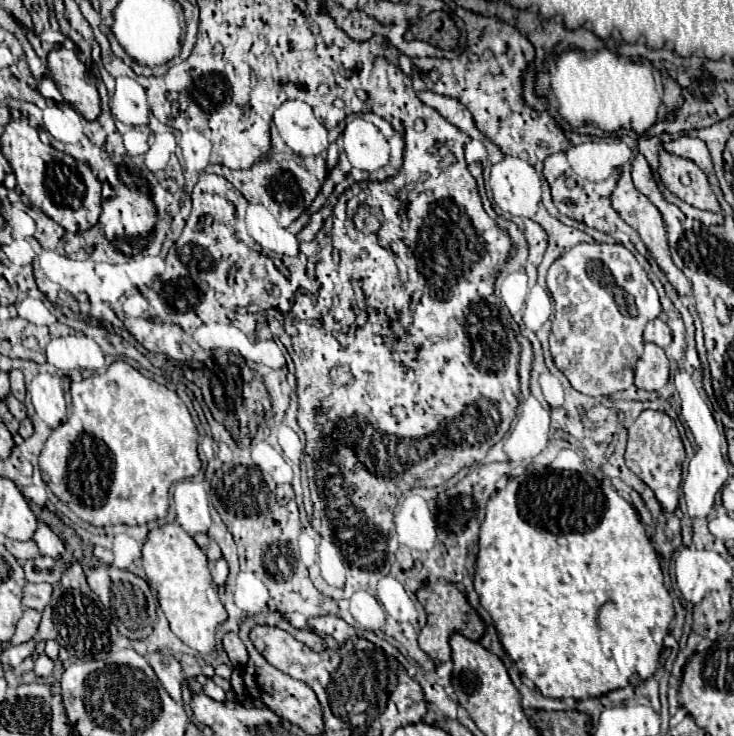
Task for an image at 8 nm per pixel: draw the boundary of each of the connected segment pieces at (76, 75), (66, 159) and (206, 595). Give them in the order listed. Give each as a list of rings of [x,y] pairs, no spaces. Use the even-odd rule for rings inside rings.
[[[53,49],[47,57],[51,79],[59,87],[63,99],[71,103],[87,121],[95,121],[101,113],[97,87],[87,77],[87,67],[77,59],[75,51]]]
[[[25,117],[5,125],[1,137],[1,151],[13,167],[17,185],[23,191],[23,195],[27,195],[33,207],[39,207],[65,231],[87,231],[99,221],[101,183],[91,173],[91,167],[87,163],[75,161],[67,153],[53,149],[51,145],[41,143],[37,129],[33,129]]]
[[[165,523],[157,529],[151,529],[141,553],[147,583],[157,591],[159,605],[171,625],[171,631],[191,649],[211,653],[215,649],[215,627],[227,619],[227,611],[219,601],[217,585],[209,575],[205,553],[177,523]]]

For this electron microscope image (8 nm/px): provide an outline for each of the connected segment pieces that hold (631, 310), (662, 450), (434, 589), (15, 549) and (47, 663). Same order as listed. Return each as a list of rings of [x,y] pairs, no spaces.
[[[579,243],[575,245],[571,251],[567,251],[563,257],[559,257],[547,273],[547,287],[555,299],[555,317],[553,317],[553,327],[551,327],[551,335],[549,335],[549,349],[551,349],[551,357],[553,363],[557,365],[557,369],[569,379],[569,383],[585,395],[613,395],[617,391],[627,389],[629,385],[633,385],[633,371],[635,371],[635,363],[643,353],[643,329],[647,325],[649,319],[655,319],[661,313],[661,303],[657,297],[655,287],[651,285],[651,281],[647,279],[643,267],[637,263],[637,259],[633,257],[633,253],[629,249],[625,249],[623,245],[605,245],[605,243]]]
[[[643,411],[635,423],[629,427],[629,441],[625,461],[627,467],[641,477],[641,481],[653,489],[657,501],[665,511],[675,511],[679,501],[679,485],[681,485],[681,461],[685,459],[685,449],[675,427],[675,421],[663,411]]]
[[[427,581],[423,583],[423,587],[417,591],[417,599],[419,603],[425,607],[427,611],[427,625],[421,629],[419,633],[419,647],[437,663],[449,661],[451,659],[451,649],[449,649],[449,637],[453,633],[461,633],[471,641],[479,641],[483,635],[483,621],[481,617],[471,609],[471,605],[467,603],[465,595],[447,581]]]
[[[3,539],[3,545],[17,561],[27,561],[27,559],[33,559],[33,557],[39,555],[37,543],[33,539],[23,541],[23,543],[21,541],[11,541],[11,539]]]
[[[39,653],[33,671],[35,671],[35,675],[39,675],[39,677],[49,677],[51,671],[53,671],[53,665],[55,665],[55,663],[53,663],[45,653]]]

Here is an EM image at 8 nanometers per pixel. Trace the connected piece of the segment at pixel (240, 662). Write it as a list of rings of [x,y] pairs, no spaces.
[[[227,633],[223,637],[223,649],[227,651],[229,659],[231,659],[231,665],[235,665],[237,669],[243,669],[245,663],[247,663],[247,649],[245,645],[241,643],[241,639],[235,635],[235,633]]]

